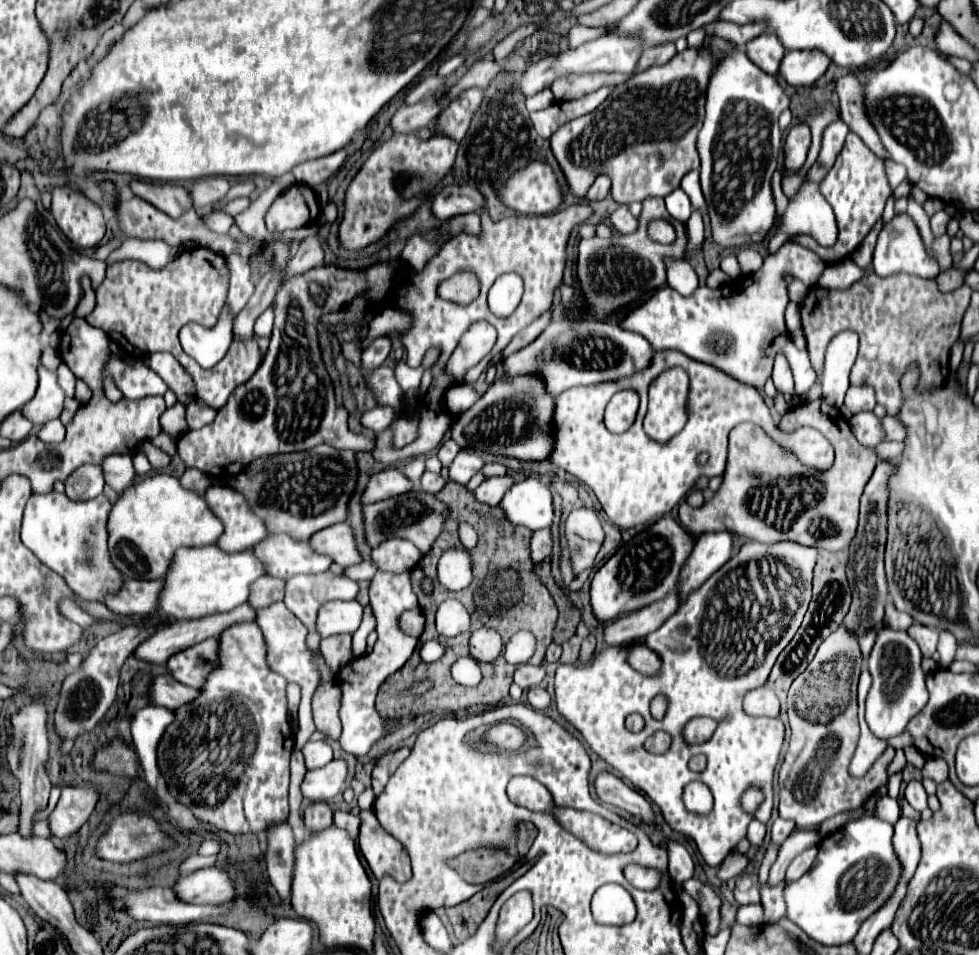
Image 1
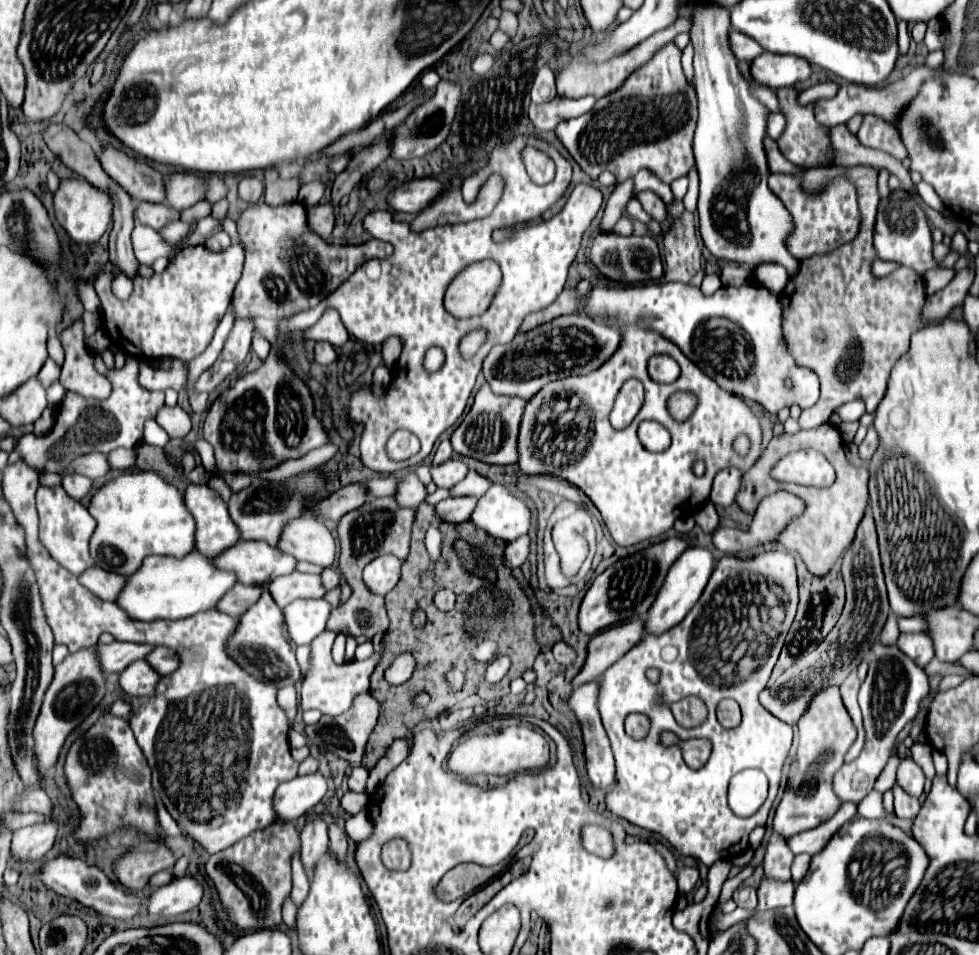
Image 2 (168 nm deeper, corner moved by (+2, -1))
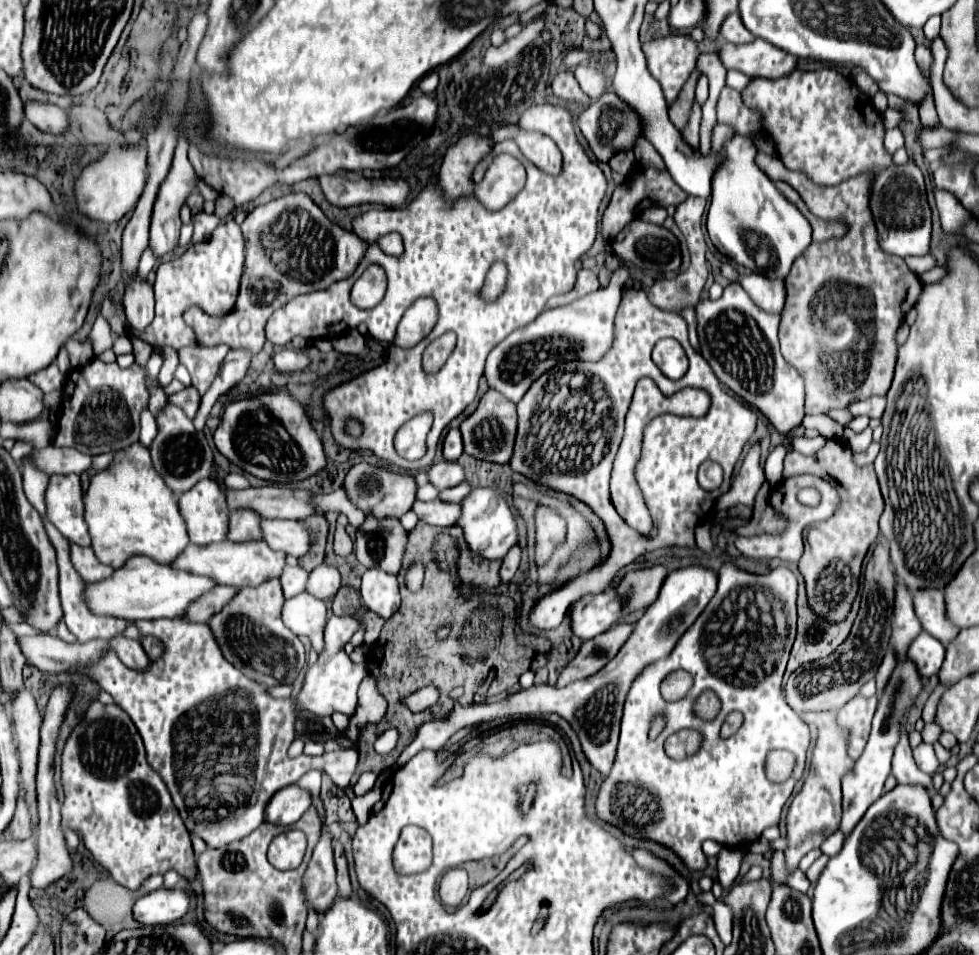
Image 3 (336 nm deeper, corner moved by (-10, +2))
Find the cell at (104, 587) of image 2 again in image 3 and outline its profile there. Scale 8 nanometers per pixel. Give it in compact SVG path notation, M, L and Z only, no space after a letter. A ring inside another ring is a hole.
M70 543L70 561L72 561L74 569L78 571L78 575L80 575L86 583L90 583L90 581L100 581L100 579L108 577L108 575L114 571L112 567L102 565L102 563L94 557L92 549L86 549L86 547L74 545L74 543Z

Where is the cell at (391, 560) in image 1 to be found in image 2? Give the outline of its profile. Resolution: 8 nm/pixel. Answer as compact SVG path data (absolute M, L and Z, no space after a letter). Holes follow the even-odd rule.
M394 554L378 556L364 568L364 584L372 592L386 596L386 592L390 592L400 580L400 570L402 570L402 560L396 558Z

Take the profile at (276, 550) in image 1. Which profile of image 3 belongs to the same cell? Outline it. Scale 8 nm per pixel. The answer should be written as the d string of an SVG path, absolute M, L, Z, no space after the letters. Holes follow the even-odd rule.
M220 541L218 545L188 545L182 551L182 557L176 557L170 565L182 571L198 573L204 577L214 577L218 585L230 585L230 587L256 587L266 579L280 577L284 567L284 553L270 549L264 541L248 541L248 543L232 543L232 541Z

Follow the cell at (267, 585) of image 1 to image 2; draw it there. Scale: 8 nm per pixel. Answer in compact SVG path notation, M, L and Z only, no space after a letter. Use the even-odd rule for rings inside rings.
M236 584L218 604L218 610L230 614L230 616L242 616L256 600L262 596L266 588L264 586L246 586L246 584Z

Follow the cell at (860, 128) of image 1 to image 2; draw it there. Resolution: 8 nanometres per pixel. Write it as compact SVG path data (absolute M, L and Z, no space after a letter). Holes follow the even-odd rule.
M864 114L862 126L860 126L856 138L860 140L862 146L888 152L890 156L894 156L898 160L906 158L906 148L904 148L904 144L898 138L896 128L890 122L878 118L878 116Z

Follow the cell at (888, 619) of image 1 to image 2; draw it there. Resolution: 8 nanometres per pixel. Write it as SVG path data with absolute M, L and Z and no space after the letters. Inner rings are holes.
M890 614L888 620L886 620L886 626L882 630L882 642L884 644L894 644L900 636L900 628L898 628L898 616L896 614Z

